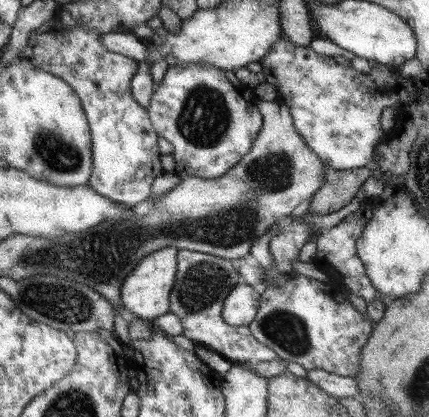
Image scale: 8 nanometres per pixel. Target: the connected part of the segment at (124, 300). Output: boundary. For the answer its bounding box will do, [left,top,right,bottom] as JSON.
[121,247,177,321]

